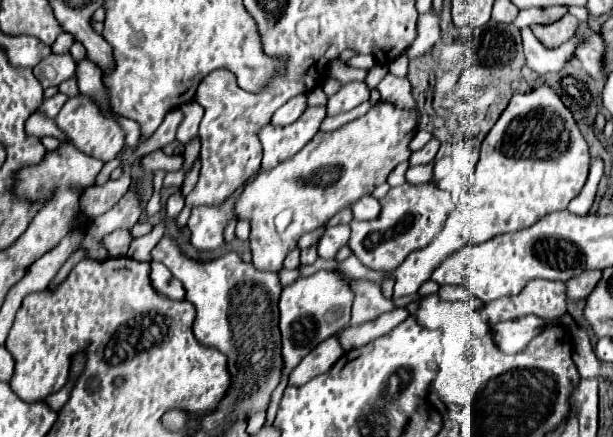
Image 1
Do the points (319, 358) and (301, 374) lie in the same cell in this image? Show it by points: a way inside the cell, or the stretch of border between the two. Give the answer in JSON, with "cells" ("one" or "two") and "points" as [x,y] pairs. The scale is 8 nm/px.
{"cells":"one","points":[[311,364]]}

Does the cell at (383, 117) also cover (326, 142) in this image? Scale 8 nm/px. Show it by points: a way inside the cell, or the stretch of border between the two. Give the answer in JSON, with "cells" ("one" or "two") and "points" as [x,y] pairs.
{"cells":"one","points":[[385,124]]}

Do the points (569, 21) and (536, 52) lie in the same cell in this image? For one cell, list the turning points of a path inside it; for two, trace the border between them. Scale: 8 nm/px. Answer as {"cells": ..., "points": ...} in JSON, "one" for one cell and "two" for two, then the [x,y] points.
{"cells":"two","points":[[530,27],[534,35],[540,40],[540,43],[543,43],[547,48],[559,47],[577,34]]}

